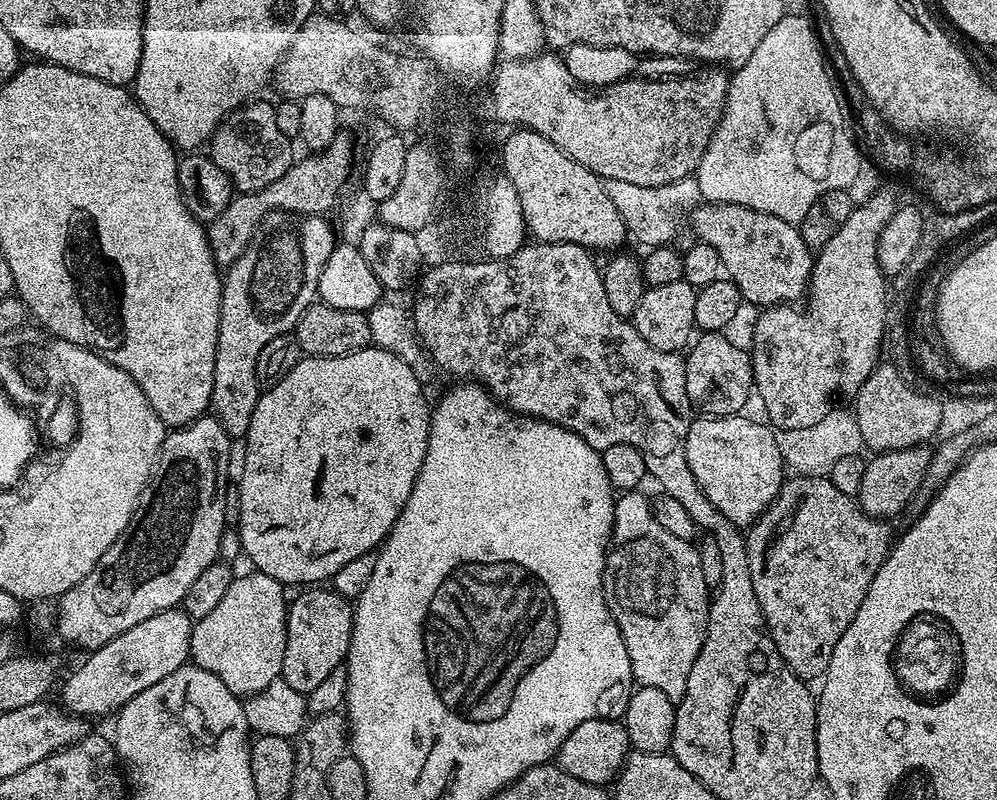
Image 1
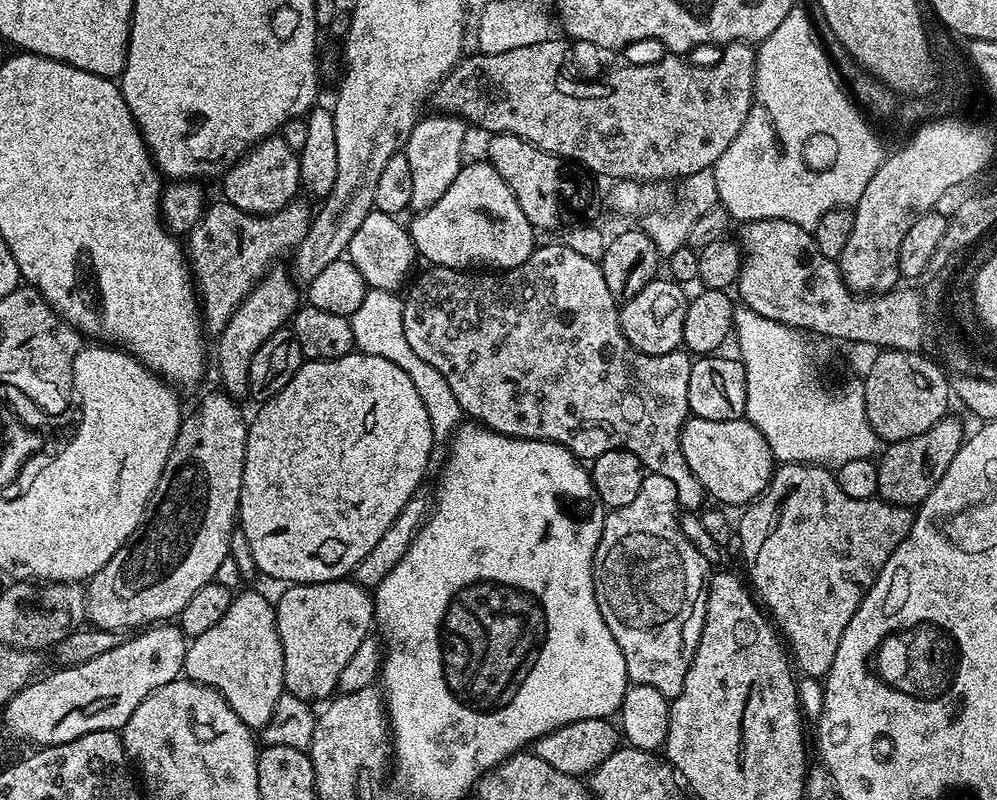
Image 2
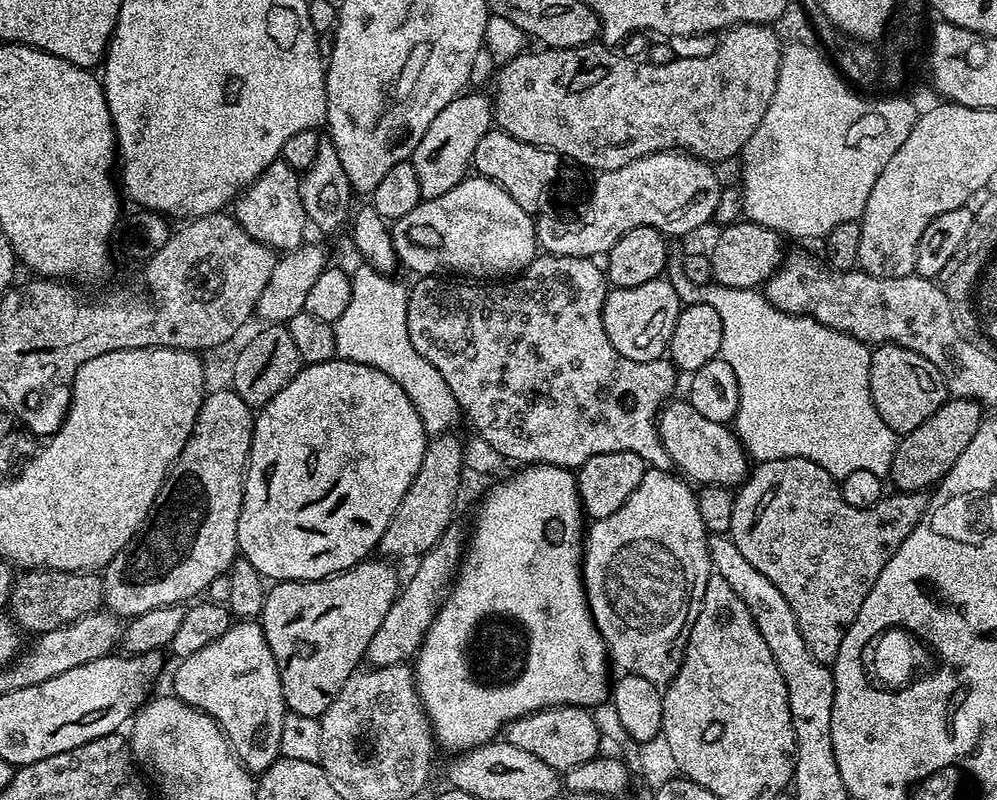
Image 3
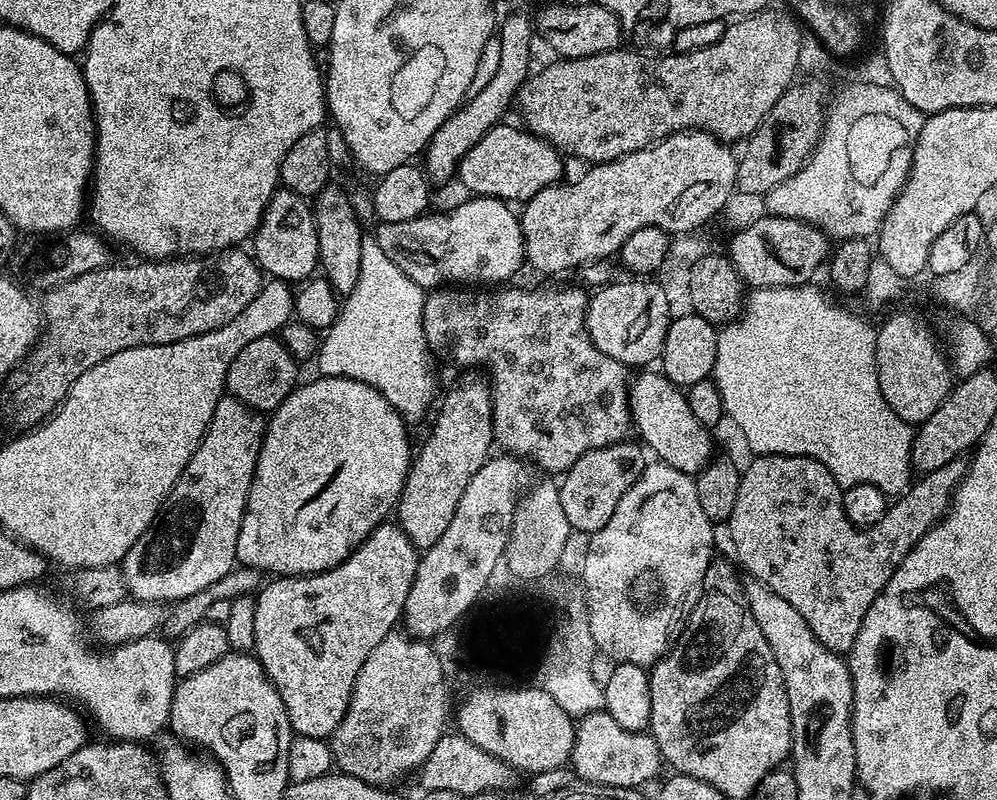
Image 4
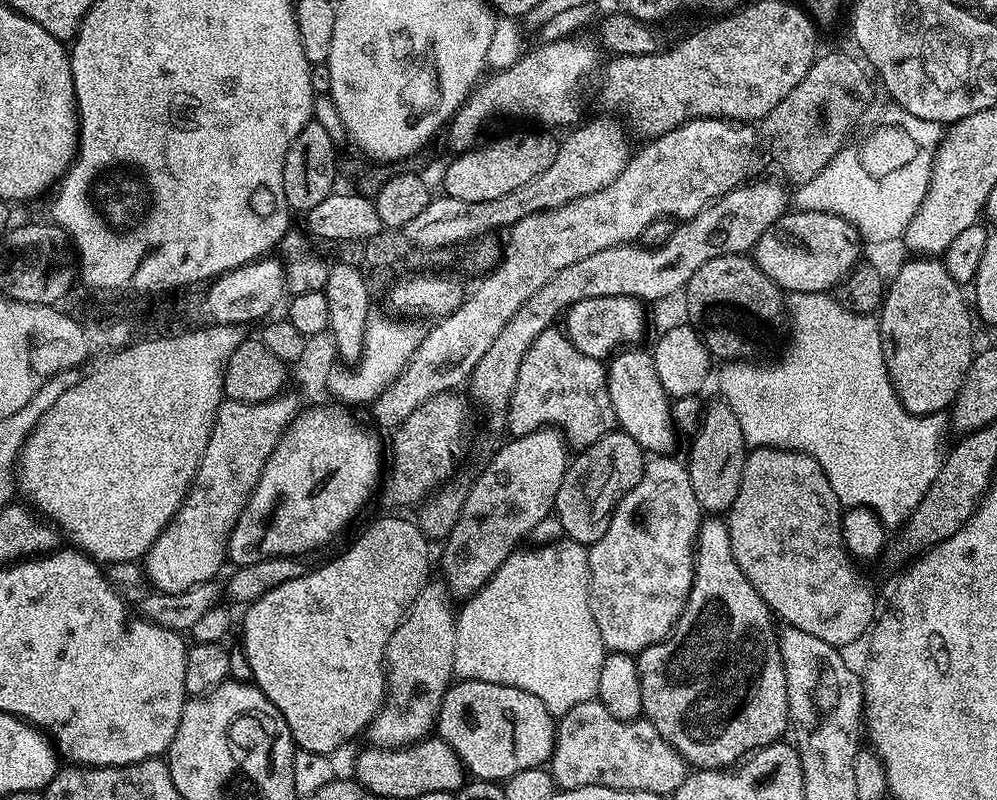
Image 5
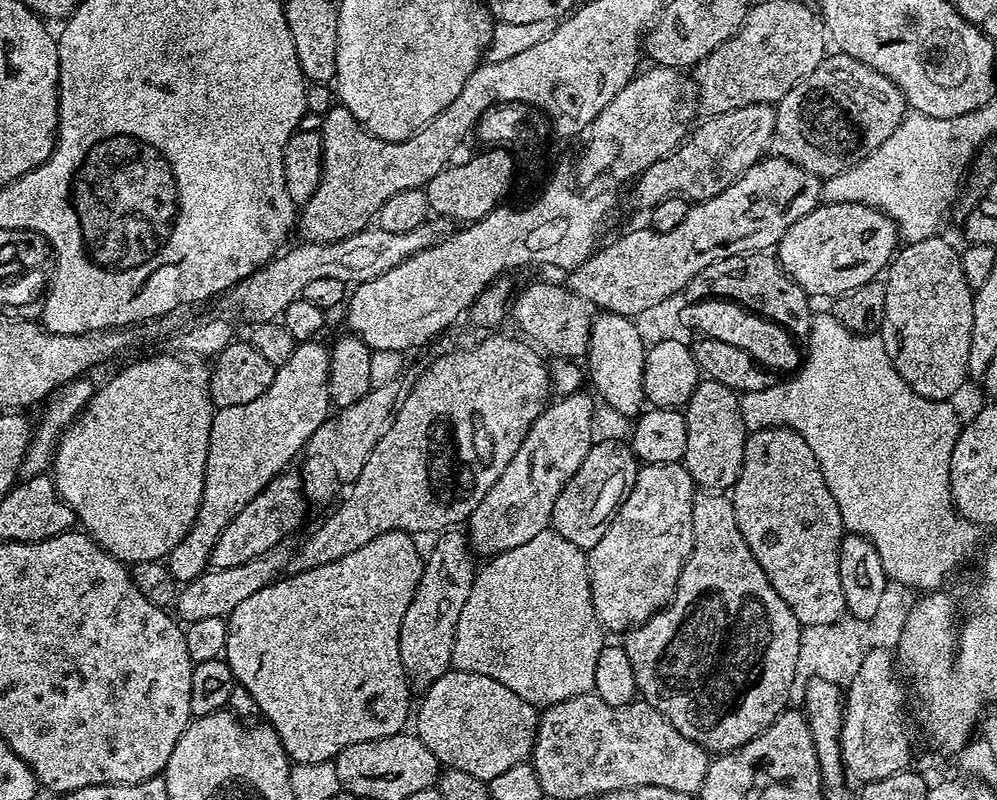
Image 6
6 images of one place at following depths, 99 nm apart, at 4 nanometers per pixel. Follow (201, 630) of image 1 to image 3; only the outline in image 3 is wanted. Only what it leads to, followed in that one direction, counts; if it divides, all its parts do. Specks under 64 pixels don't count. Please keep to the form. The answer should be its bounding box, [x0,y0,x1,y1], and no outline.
[171,619,286,773]

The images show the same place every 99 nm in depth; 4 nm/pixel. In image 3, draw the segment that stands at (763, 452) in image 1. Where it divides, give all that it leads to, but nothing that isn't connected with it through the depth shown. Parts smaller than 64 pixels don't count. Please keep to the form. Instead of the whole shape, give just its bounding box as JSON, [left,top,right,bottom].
[658,398,750,486]

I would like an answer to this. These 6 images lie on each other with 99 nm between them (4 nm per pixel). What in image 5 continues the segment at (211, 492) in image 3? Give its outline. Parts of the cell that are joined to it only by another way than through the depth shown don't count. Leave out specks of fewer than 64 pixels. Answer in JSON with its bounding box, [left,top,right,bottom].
[142,394,301,592]

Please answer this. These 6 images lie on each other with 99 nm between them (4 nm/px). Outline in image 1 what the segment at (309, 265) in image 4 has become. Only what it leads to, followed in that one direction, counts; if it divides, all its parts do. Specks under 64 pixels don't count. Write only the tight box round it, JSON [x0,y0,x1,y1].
[210,98,293,193]

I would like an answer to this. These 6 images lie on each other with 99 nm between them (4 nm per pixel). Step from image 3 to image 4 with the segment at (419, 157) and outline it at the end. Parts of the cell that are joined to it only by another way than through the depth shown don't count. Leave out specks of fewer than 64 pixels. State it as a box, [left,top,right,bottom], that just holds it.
[422,12,533,185]

